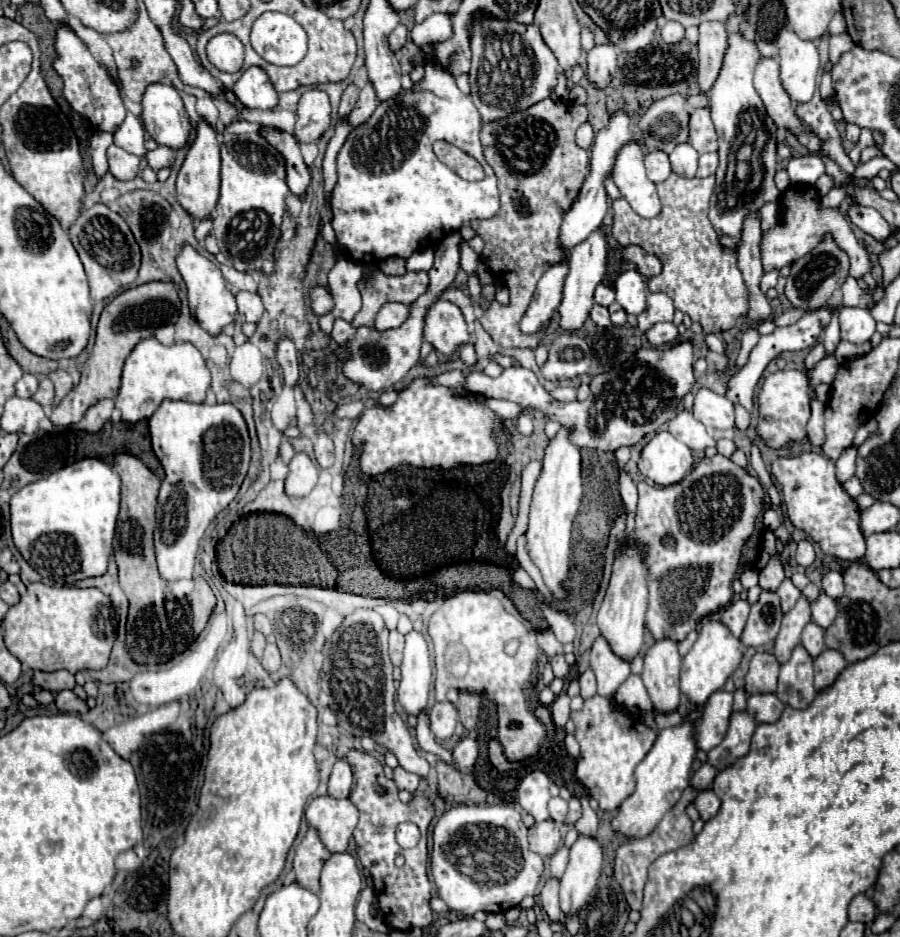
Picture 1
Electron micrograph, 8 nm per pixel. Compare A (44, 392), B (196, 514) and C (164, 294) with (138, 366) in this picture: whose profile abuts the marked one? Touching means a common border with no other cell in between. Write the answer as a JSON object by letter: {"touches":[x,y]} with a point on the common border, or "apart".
{"A":"apart","B":{"touches":[174,399]},"C":{"touches":[126,359]}}

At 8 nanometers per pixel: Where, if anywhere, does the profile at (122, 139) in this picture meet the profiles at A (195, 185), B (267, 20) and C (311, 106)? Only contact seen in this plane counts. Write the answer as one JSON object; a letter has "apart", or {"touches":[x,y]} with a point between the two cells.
{"A":"apart","B":"apart","C":"apart"}

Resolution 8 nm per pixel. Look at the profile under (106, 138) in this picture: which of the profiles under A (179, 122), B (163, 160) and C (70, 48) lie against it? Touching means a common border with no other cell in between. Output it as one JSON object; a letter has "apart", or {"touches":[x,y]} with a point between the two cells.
{"A":"apart","B":"apart","C":{"touches":[104,131]}}

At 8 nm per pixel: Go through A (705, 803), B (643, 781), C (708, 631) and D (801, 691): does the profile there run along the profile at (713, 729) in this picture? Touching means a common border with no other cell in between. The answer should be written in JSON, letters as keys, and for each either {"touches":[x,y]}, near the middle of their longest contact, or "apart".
{"A":"apart","B":{"touches":[695,727]},"C":{"touches":[711,695]},"D":"apart"}

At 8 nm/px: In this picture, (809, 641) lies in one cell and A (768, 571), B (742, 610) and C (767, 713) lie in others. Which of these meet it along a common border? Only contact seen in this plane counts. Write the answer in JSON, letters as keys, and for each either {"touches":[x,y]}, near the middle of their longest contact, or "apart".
{"A":"apart","B":"apart","C":"apart"}

